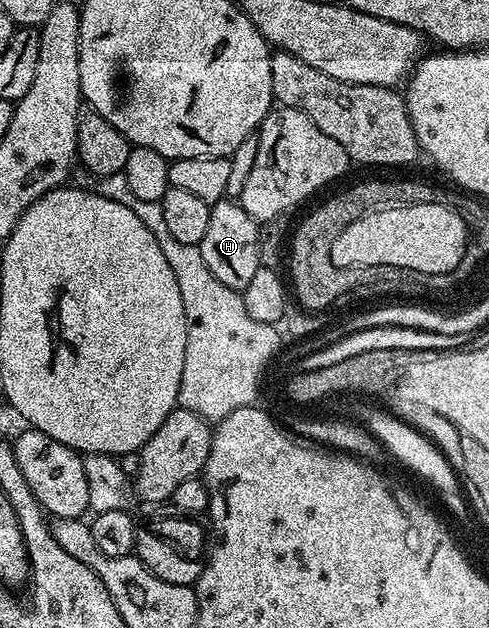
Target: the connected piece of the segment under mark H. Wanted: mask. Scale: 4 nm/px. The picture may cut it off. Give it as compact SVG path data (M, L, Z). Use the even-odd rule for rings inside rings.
M226 197L211 204L209 213L209 229L205 229L205 237L198 243L201 257L205 257L205 265L209 265L209 273L221 281L221 285L229 285L229 289L242 293L249 281L253 281L253 273L261 266L259 262L259 228L260 224L249 213L245 213L243 204Z

